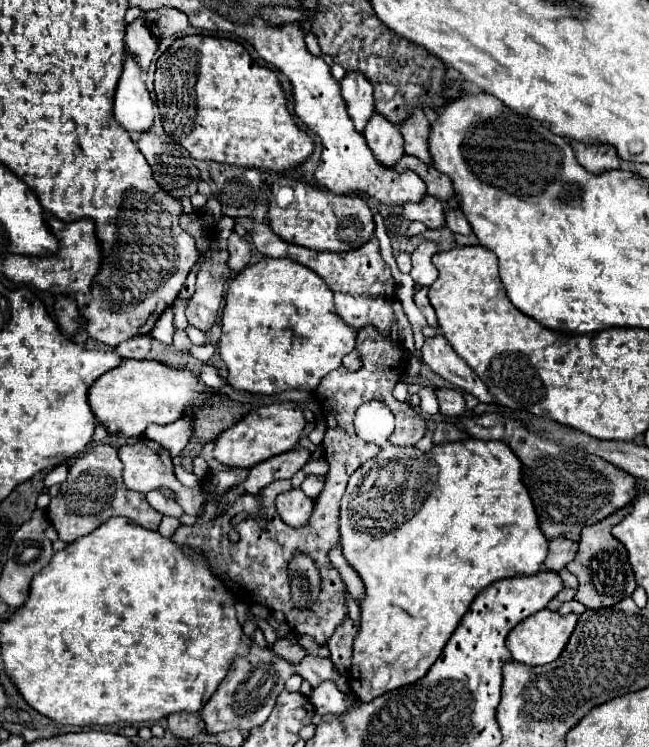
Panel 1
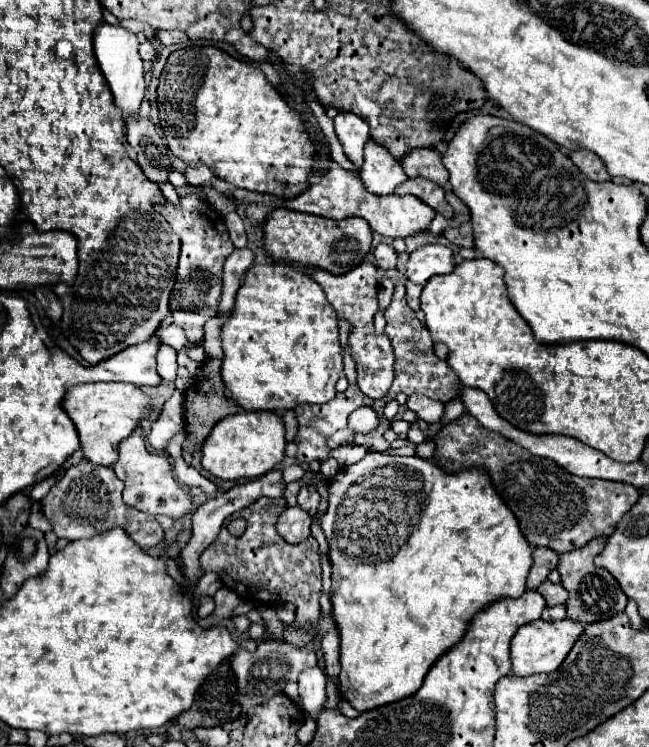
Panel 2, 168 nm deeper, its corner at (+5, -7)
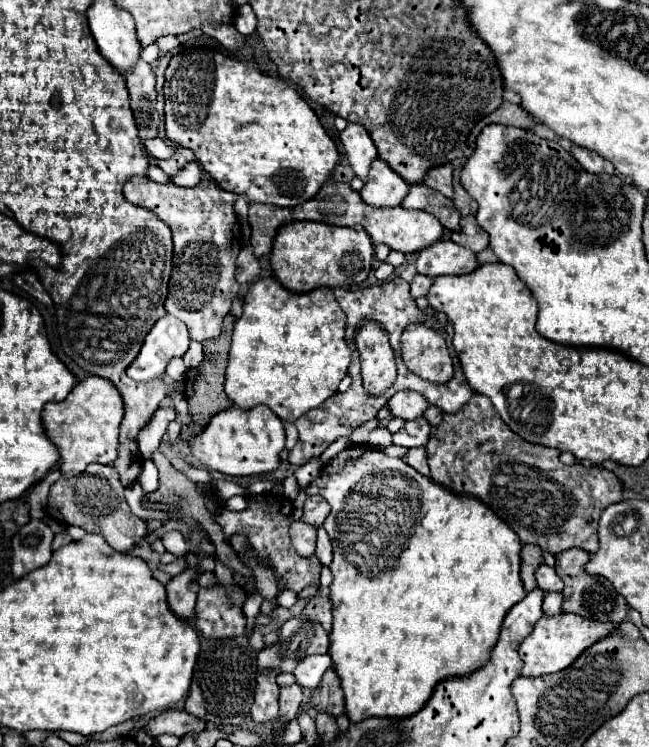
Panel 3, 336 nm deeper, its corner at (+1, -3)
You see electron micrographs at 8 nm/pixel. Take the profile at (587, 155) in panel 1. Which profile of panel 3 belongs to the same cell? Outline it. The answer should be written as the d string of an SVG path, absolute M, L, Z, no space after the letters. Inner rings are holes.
M573 145L571 147L571 153L573 157L581 163L581 167L589 173L595 173L595 175L603 175L603 173L615 173L615 167L613 163L609 163L607 159L603 159L599 153L595 151L589 151L585 147L579 147L579 145Z

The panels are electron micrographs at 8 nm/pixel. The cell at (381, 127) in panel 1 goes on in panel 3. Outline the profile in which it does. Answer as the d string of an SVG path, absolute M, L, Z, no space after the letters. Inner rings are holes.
M375 159L371 163L369 179L361 189L361 199L373 207L395 207L403 201L409 191L409 183L401 179L383 159Z

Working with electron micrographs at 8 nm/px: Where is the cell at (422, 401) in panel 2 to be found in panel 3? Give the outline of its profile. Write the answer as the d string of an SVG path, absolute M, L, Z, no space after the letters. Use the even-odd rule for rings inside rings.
M399 391L389 399L389 407L395 417L403 417L409 421L421 417L429 407L429 401L417 391Z

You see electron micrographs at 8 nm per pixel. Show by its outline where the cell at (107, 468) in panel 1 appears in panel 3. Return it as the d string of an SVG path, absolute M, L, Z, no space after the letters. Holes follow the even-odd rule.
M107 467L107 477L87 471L73 477L61 477L53 483L49 493L49 515L55 519L61 517L61 521L67 525L83 527L87 533L97 533L111 547L125 553L147 537L147 521L131 513L123 491L125 489L113 467Z

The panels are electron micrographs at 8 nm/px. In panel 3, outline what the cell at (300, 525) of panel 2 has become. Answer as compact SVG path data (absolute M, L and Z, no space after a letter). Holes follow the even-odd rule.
M293 519L289 527L291 543L299 555L313 555L315 553L315 539L317 539L317 529L305 525L303 519Z

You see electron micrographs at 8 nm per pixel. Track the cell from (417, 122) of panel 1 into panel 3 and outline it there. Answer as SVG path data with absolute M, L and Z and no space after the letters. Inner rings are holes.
M445 163L445 167L433 167L433 171L429 171L429 175L425 175L425 185L431 189L437 189L439 193L443 193L445 197L453 197L453 185L451 185L451 173L453 173L453 165Z

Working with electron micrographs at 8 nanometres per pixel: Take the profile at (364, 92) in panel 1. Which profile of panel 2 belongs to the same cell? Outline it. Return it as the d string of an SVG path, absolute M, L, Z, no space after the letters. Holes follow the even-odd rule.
M339 113L335 117L335 133L343 145L343 151L347 159L355 165L363 165L363 147L369 141L369 125L365 119L353 115L353 113Z

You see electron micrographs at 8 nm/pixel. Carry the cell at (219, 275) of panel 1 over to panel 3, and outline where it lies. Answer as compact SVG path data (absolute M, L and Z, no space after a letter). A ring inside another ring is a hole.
M135 177L125 185L123 193L131 203L155 211L173 231L175 255L165 301L167 313L189 327L193 341L217 337L223 319L231 309L231 301L239 293L239 283L235 281L235 257L241 249L241 229L233 209L235 195L221 191L209 177L203 177L195 187L177 187L173 183L161 185Z

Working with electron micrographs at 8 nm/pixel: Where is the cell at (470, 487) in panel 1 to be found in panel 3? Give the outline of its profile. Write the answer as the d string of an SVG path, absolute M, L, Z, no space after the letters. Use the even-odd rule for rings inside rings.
M349 447L341 451L329 465L323 467L319 477L307 487L307 495L321 495L331 505L331 513L325 519L323 527L327 529L331 543L333 543L333 583L329 587L331 591L331 603L333 603L333 631L331 631L331 659L333 669L337 671L341 679L341 687L345 693L345 713L353 723L363 721L367 717L407 717L417 713L427 699L431 697L435 685L447 677L467 675L475 669L479 669L491 653L493 643L499 637L501 621L505 613L519 603L525 597L525 589L521 583L521 539L481 503L481 499L465 499L465 495L449 495L445 487L437 487L433 479L421 475L417 469L407 465L403 459L395 459L385 455L383 451L369 449L369 447Z

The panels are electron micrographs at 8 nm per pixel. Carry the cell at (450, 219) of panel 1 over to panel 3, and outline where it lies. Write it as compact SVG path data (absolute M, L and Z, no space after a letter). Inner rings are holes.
M469 215L469 217L463 219L461 229L459 229L459 231L453 231L453 233L451 233L451 239L453 239L457 245L467 247L467 249L471 249L471 251L475 251L475 253L487 249L487 245L489 245L487 233L477 225L477 221L475 221L473 215ZM467 225L473 225L473 229L467 229Z

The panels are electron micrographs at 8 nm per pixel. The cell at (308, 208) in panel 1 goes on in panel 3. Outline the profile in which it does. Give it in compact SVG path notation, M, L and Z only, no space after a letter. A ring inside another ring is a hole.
M295 221L279 227L271 267L277 281L293 293L305 293L317 287L343 287L367 279L373 263L373 241L363 227L337 227L317 221Z

